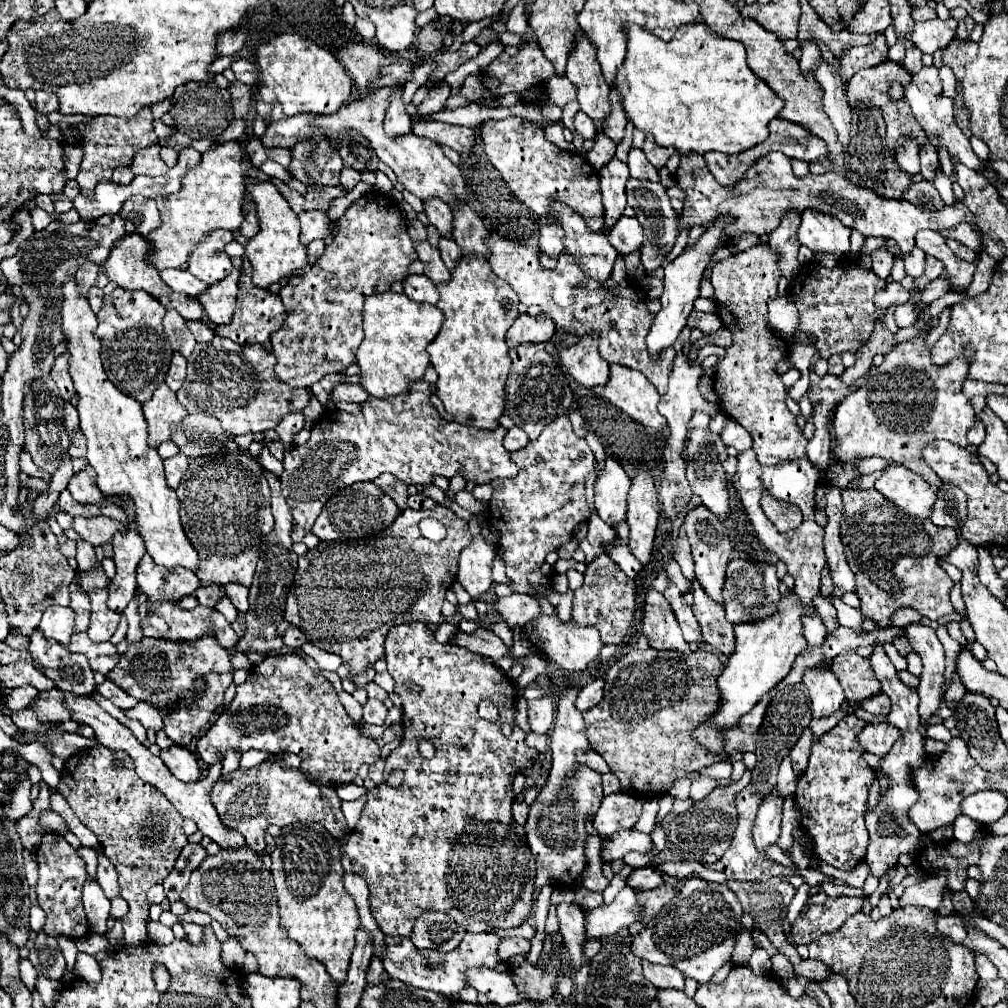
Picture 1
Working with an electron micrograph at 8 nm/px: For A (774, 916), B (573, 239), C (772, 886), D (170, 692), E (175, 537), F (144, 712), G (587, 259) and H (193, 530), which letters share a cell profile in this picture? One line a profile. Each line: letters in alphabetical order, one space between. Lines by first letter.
A C
B G
D
E
F
H

